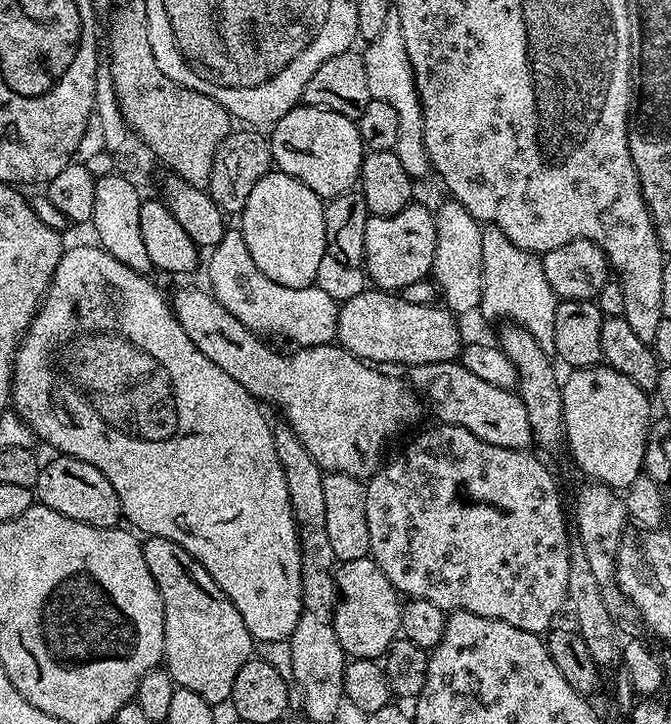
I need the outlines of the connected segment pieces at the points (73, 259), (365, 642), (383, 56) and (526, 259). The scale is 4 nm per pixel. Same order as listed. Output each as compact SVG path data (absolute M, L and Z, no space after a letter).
M95 243L65 247L52 284L44 293L44 298L32 317L32 323L16 350L16 359L12 365L14 387L11 403L14 405L14 411L28 423L39 439L41 436L42 439L49 440L59 455L73 456L102 470L102 474L110 478L114 494L118 494L123 519L129 520L127 523L137 533L145 537L170 538L170 542L178 542L182 550L202 562L202 566L206 566L206 574L210 574L210 578L218 582L222 594L226 594L226 598L234 602L234 610L242 614L242 622L246 622L246 630L253 641L288 640L294 626L298 626L298 618L304 612L302 562L300 539L296 533L296 515L292 513L292 499L288 496L286 474L280 465L278 450L274 450L273 425L268 425L261 401L255 400L238 381L230 378L230 374L223 372L219 366L214 366L214 362L210 362L210 358L206 358L206 354L202 354L202 350L198 350L198 346L190 342L190 334L182 330L178 318L172 312L169 297L163 296L148 279L145 273L130 270L130 266L122 266L118 258L114 258Z
M363 556L357 560L345 560L337 567L336 591L340 601L334 614L334 630L345 657L379 661L401 635L402 600L396 587L371 558Z
M393 4L386 14L385 29L378 38L369 41L362 52L363 66L366 71L366 82L369 85L370 96L374 100L387 102L397 111L398 139L393 152L400 161L409 177L419 180L431 175L429 154L425 146L425 118L420 95L417 93L416 80L406 54L405 39L402 36L401 14Z
M488 226L482 234L482 274L484 275L484 297L478 309L479 315L488 320L508 321L525 328L542 346L546 355L555 357L554 314L558 298L546 282L544 261L537 253L522 250L502 234L502 230Z

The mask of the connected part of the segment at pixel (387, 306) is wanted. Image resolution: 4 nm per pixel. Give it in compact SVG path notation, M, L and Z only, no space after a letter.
M383 290L372 292L356 292L348 301L340 304L336 340L340 347L346 349L357 360L365 361L373 366L388 366L384 364L433 364L434 362L455 361L462 351L460 328L456 325L457 317L439 303L415 305L404 300L403 295L393 294Z

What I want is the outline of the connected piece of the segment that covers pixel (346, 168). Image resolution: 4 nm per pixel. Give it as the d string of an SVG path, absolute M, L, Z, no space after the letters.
M291 108L283 118L271 125L270 143L275 167L310 186L316 196L331 198L351 192L360 179L366 149L356 121L342 114L334 114L325 108Z

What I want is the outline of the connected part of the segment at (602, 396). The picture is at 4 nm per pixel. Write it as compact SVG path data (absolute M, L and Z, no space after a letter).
M607 366L578 368L567 373L562 380L562 414L567 451L572 451L576 464L589 477L589 481L605 484L608 488L625 490L645 471L644 452L650 443L648 427L652 424L654 404L649 393L644 392L626 374Z

